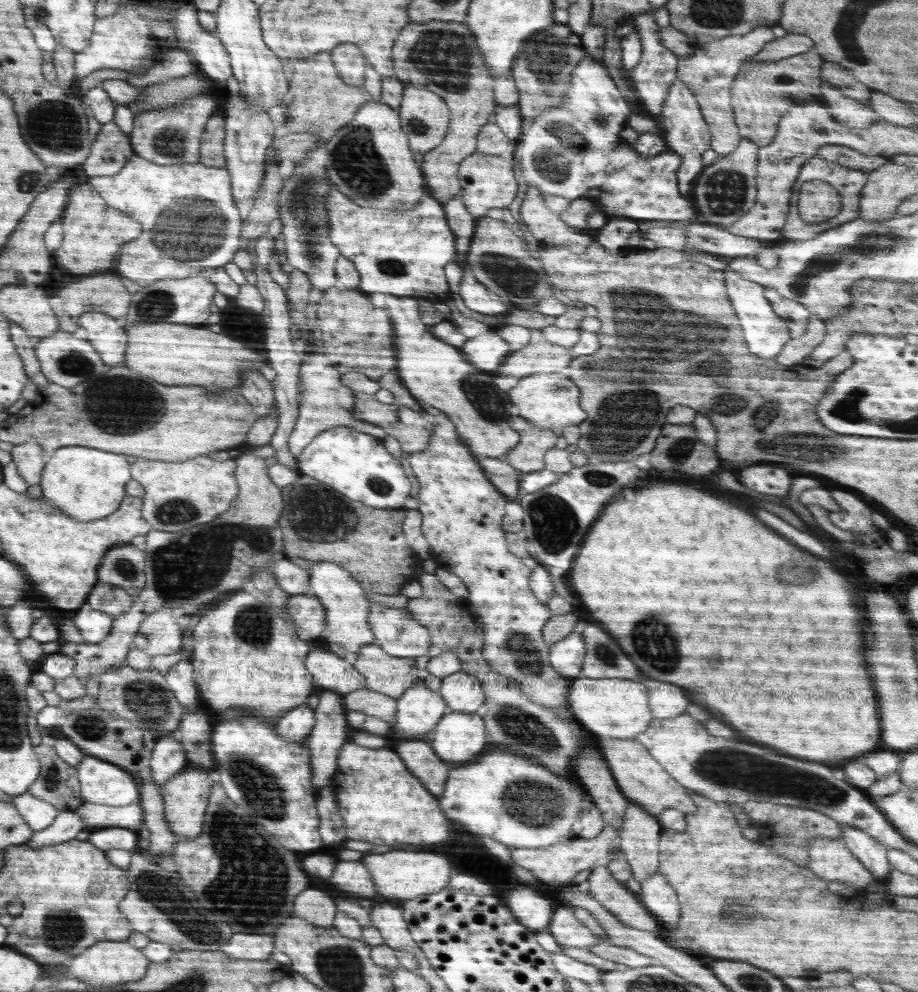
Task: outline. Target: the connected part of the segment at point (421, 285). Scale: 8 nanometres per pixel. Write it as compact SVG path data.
M333 183L328 193L329 239L343 257L349 258L359 274L360 292L384 292L394 296L448 300L444 266L454 258L454 234L448 228L442 204L424 198L412 212L380 212L356 206Z

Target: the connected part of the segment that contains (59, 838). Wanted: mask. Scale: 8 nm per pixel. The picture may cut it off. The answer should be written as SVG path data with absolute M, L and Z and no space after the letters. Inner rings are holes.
M74 809L70 811L52 813L53 824L44 830L35 831L32 838L26 844L28 848L44 848L44 846L54 846L68 840L76 839L78 833L86 830L84 822L74 814Z

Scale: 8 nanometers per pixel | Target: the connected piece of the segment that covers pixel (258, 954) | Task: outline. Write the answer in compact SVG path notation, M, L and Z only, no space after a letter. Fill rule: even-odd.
M234 934L220 952L228 958L266 960L275 951L272 938L270 934Z

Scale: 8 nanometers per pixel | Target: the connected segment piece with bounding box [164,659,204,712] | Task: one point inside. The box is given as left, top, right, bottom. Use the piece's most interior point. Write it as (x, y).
(179, 679)

